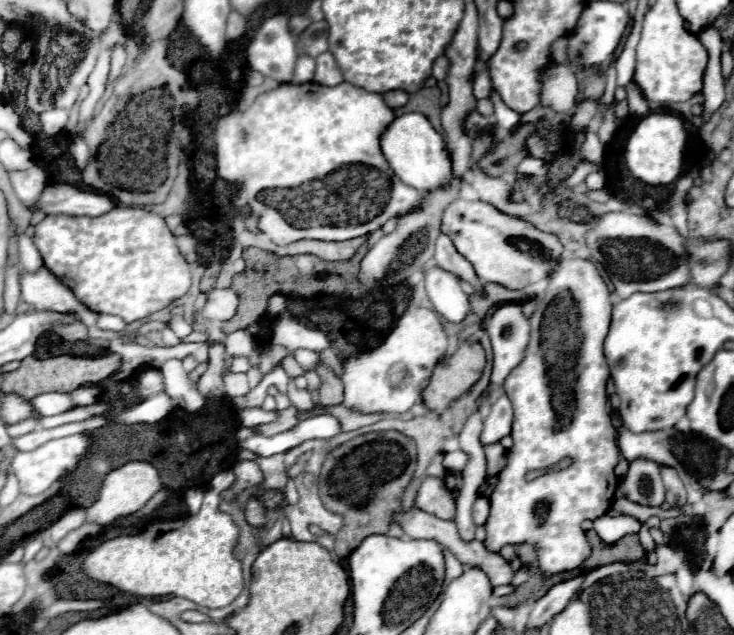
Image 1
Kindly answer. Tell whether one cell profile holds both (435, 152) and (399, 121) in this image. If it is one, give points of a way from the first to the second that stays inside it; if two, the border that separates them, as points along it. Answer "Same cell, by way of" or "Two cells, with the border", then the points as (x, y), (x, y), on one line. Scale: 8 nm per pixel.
Same cell, by way of (432, 144)

